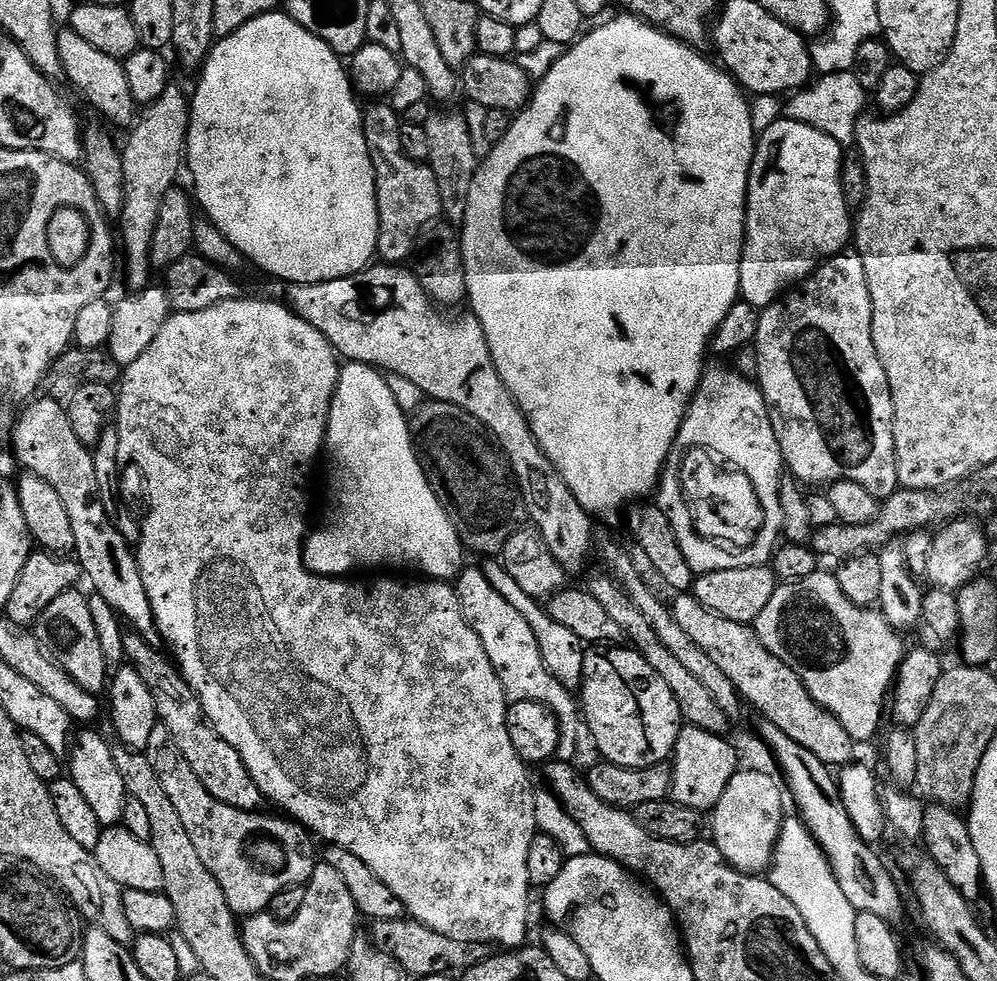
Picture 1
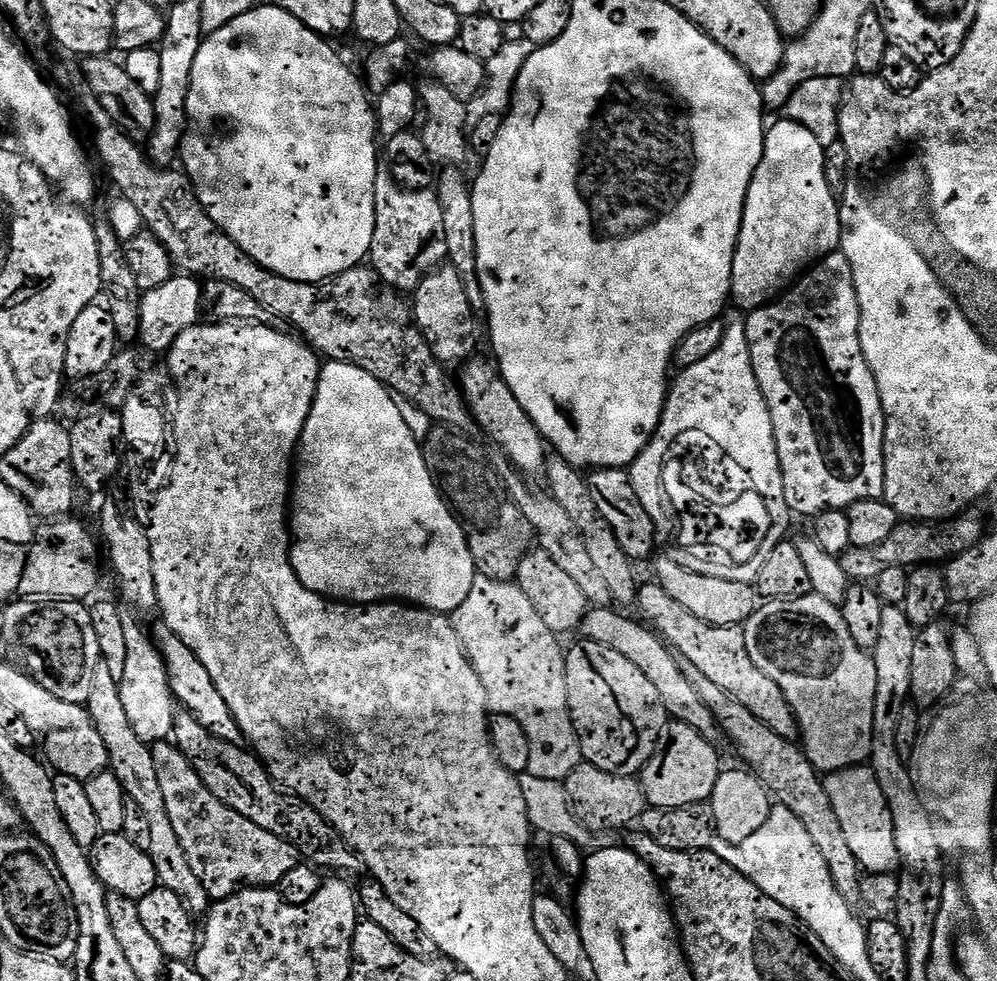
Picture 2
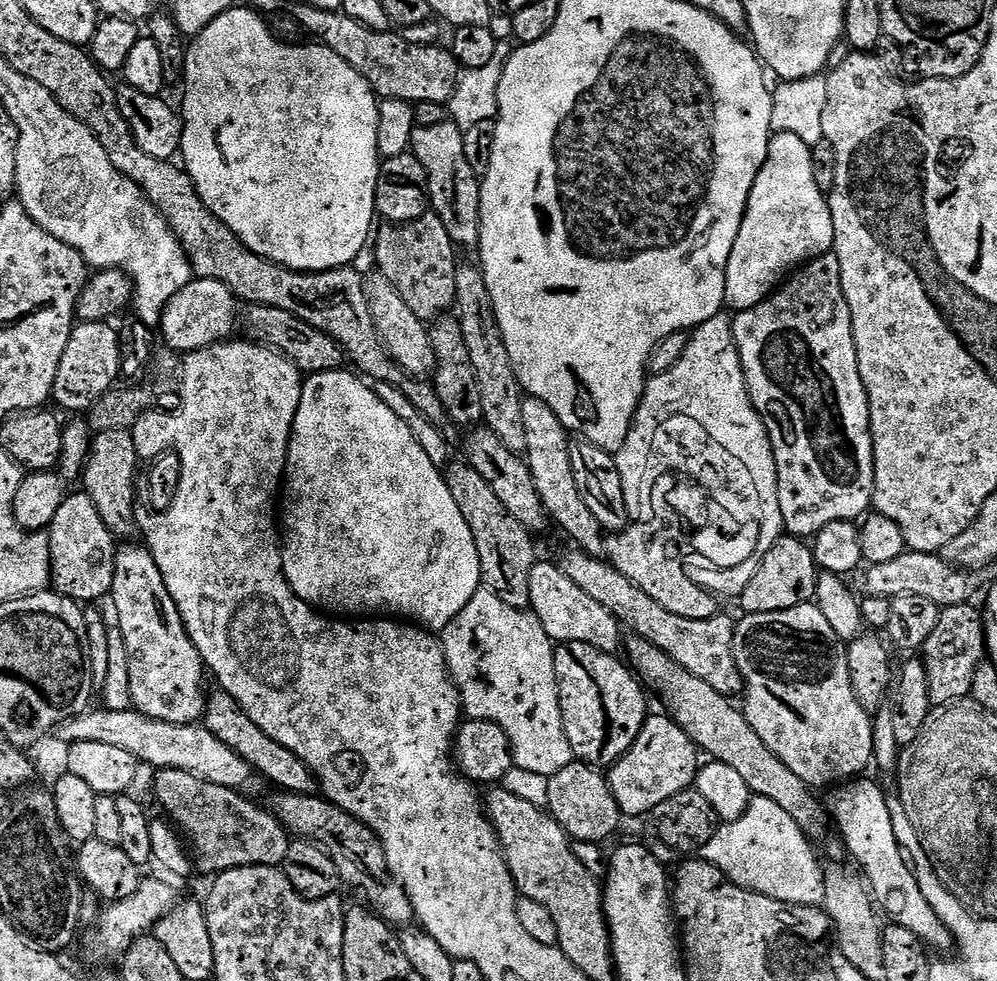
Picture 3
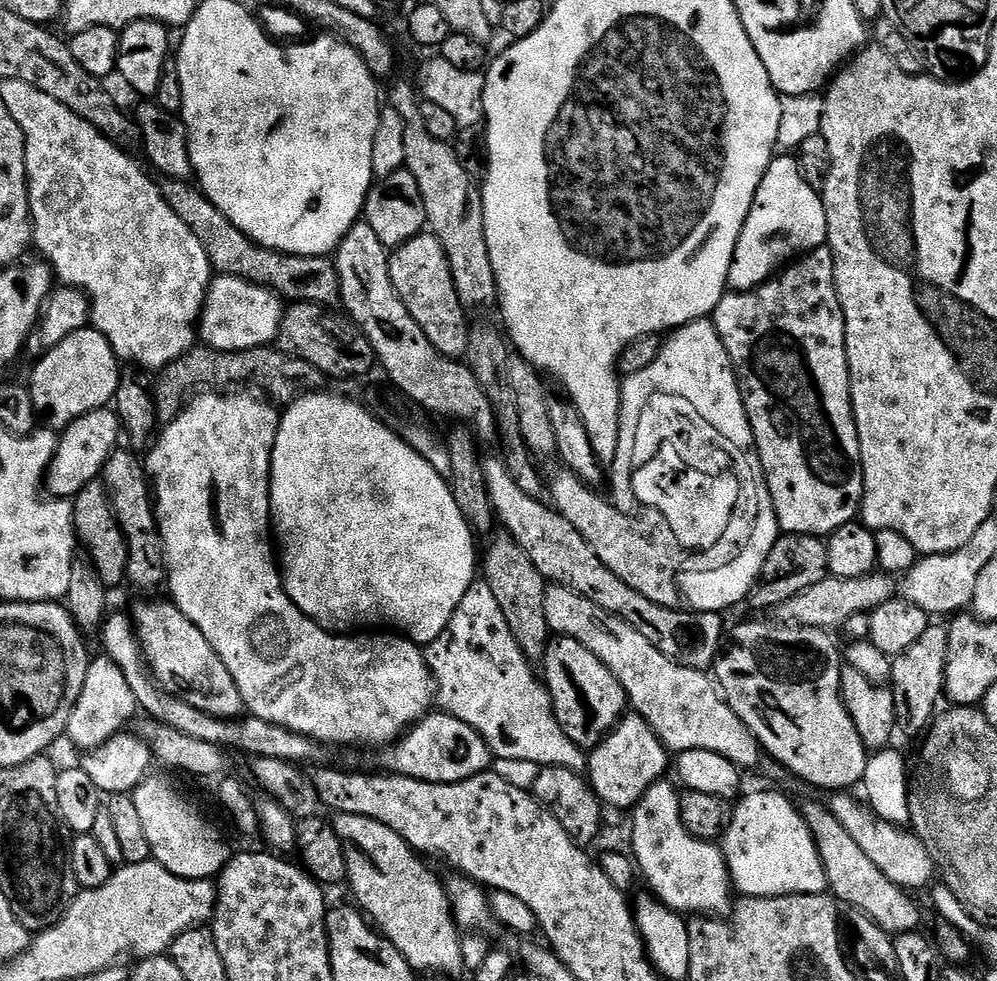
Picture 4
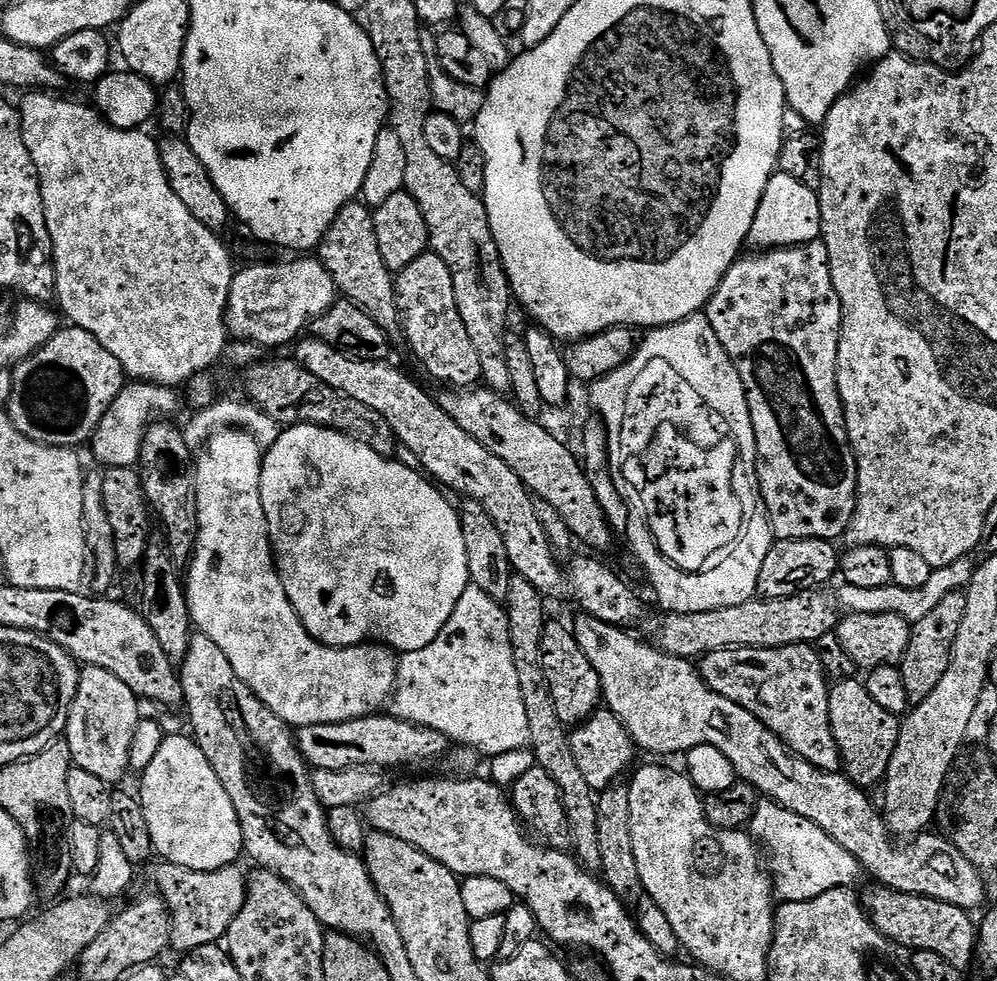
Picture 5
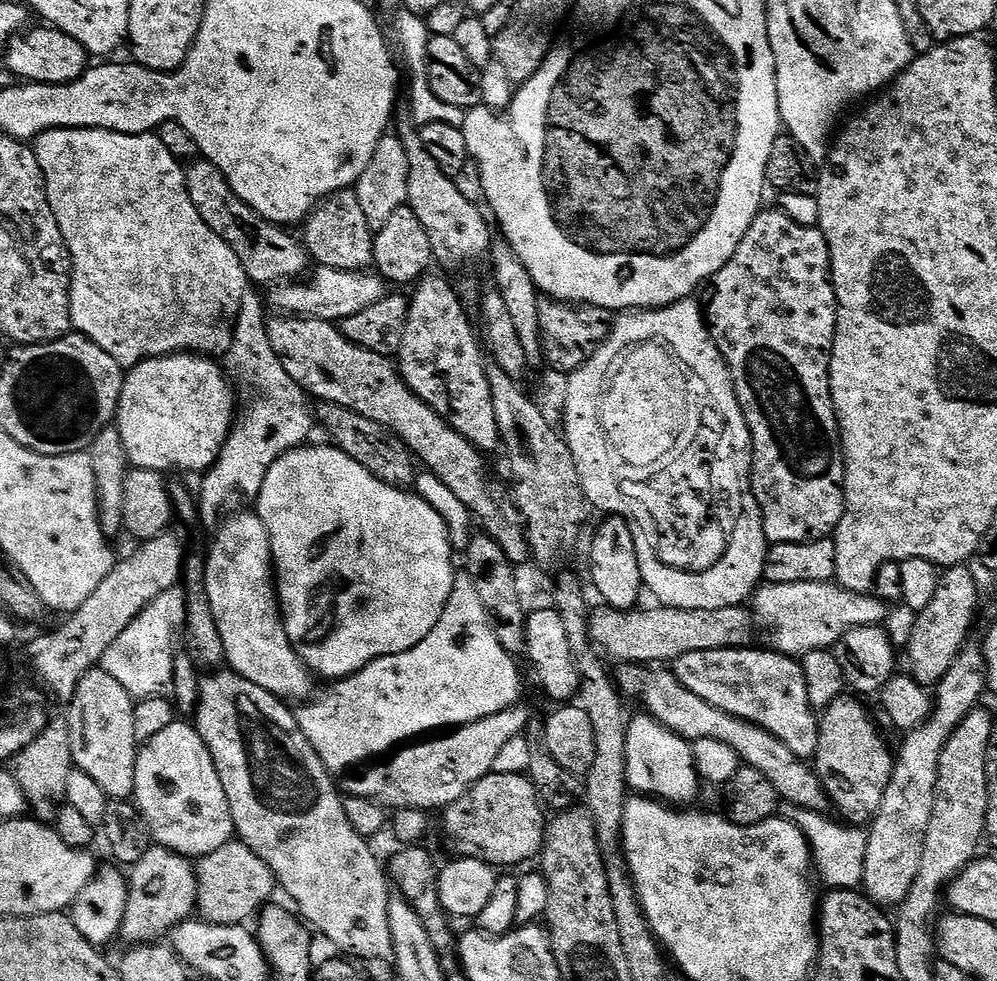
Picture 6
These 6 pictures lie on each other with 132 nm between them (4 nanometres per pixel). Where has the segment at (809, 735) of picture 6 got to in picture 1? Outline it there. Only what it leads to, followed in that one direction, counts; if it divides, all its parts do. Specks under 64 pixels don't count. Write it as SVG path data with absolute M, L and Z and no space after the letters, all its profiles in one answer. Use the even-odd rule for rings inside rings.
M817 570L810 574L810 578L802 578L802 582L793 584L780 584L777 587L774 598L766 605L766 610L758 617L754 625L756 637L806 686L806 690L838 722L842 724L842 730L850 734L854 742L860 740L872 740L876 731L880 728L880 715L885 715L886 701L890 696L893 680L896 679L896 671L904 661L906 645L899 631L891 628L885 621L879 610L872 608L860 608L846 594L842 594L842 586L838 586L835 575L831 571Z

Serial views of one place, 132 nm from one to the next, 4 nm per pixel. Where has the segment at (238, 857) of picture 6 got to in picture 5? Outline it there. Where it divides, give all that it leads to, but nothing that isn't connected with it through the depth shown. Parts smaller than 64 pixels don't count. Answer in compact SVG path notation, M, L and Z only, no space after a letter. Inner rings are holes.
M167 862L157 865L155 891L166 902L172 919L171 947L183 954L198 946L220 944L228 935L230 922L238 918L242 902L246 902L248 882L245 873L240 873L236 866L217 872L199 872Z

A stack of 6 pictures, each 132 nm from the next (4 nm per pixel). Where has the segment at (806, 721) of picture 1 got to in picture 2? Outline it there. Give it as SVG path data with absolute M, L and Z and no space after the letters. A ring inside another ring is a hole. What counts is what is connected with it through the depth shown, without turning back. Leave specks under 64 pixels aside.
M655 582L641 583L636 593L636 608L639 615L650 625L653 632L683 659L694 662L710 682L722 686L726 694L732 695L742 706L750 710L762 722L786 740L795 741L798 736L796 715L786 702L786 694L750 659L750 650L746 650L744 629L740 626L714 626L710 622L702 622L702 618L694 618L686 606L674 602L666 590Z

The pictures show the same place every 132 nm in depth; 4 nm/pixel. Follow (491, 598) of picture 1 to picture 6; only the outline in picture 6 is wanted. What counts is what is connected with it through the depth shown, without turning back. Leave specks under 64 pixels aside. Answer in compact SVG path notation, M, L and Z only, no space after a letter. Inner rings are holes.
M460 574L452 581L452 593L446 602L446 610L442 610L442 618L438 618L438 626L434 626L434 630L430 630L418 646L402 654L378 658L361 672L335 681L320 697L317 695L295 709L296 721L302 734L306 734L306 742L314 746L328 771L333 774L347 773L353 766L383 757L405 742L415 741L437 730L452 730L462 724L490 718L490 714L498 714L521 703L520 672L516 669L516 663L502 642L498 642L490 626L490 618L478 599L478 590L474 590L474 582L466 574Z

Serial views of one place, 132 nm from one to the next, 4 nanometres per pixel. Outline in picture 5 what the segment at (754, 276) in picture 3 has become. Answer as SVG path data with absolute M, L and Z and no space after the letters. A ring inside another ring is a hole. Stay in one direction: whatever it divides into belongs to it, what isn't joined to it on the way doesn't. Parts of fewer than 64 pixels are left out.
M777 171L768 179L762 202L758 202L758 214L754 214L754 222L750 226L746 241L747 247L752 250L795 248L797 244L809 244L812 240L819 239L819 195L802 182L798 182L798 178L790 178L790 174Z

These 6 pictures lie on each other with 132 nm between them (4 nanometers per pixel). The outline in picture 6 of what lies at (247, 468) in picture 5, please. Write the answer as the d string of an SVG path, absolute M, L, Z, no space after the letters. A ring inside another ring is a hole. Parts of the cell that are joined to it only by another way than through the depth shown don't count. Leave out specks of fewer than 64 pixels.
M252 510L231 516L219 525L216 541L204 561L204 589L210 598L218 634L222 634L222 646L226 646L227 667L285 702L307 701L313 695L314 676L300 661L286 634L264 524Z

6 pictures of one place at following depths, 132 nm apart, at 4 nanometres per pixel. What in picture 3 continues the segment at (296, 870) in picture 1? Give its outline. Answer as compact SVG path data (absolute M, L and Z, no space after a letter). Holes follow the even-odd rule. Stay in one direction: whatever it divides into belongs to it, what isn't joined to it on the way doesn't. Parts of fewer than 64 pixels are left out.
M162 768L155 776L156 800L168 811L167 819L182 833L197 873L219 874L242 866L283 865L290 833L269 809L268 813L251 804L237 789L206 782L186 770Z

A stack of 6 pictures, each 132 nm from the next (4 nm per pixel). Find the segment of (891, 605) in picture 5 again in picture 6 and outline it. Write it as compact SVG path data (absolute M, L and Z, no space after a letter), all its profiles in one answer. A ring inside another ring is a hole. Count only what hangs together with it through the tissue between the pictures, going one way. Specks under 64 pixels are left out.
M794 582L793 584L770 584L761 583L756 589L751 601L751 611L755 619L764 623L764 628L768 631L767 643L775 651L784 656L801 658L810 651L822 651L824 649L835 649L836 643L850 630L861 628L862 626L880 626L890 611L889 605L875 594L865 594L863 592L851 592L840 587L835 582L823 584L822 582Z

